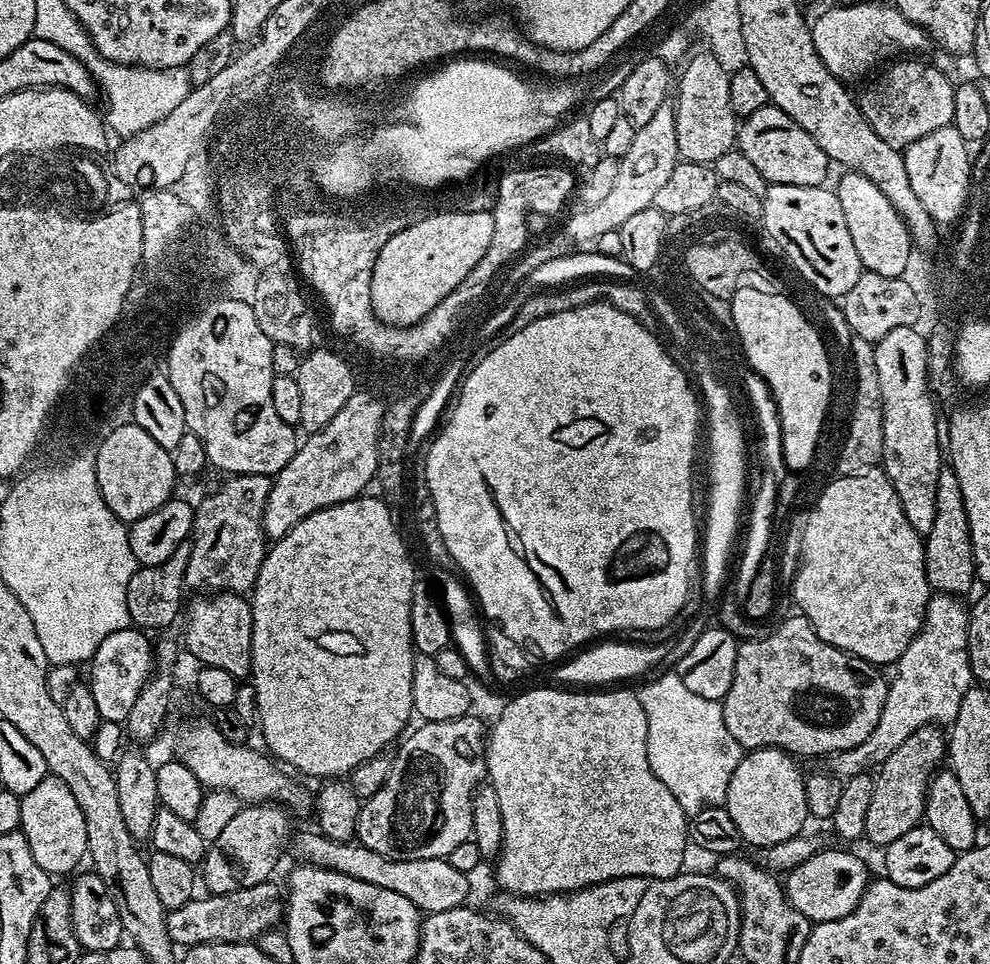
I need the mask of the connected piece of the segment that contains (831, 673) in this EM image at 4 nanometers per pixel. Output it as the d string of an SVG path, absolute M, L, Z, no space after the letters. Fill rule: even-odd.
M793 614L769 636L760 634L745 639L737 647L734 682L730 682L730 690L722 701L726 730L730 730L744 750L781 748L797 757L817 758L823 758L829 752L850 750L870 738L870 730L878 726L882 706L888 701L889 681L886 676L884 680L880 672L883 671L877 665L830 646L830 642L822 642L807 618Z

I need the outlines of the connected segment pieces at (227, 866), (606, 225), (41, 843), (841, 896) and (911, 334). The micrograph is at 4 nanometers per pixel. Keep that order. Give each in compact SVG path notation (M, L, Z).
M275 803L266 804L248 804L242 806L238 810L238 814L234 814L234 819L222 830L222 834L218 834L218 838L214 838L207 845L202 861L202 869L204 868L205 876L202 880L208 883L207 891L209 893L221 896L227 892L234 890L242 890L250 886L258 886L265 883L269 879L268 876L276 868L276 863L280 860L280 851L285 851L286 845L289 843L290 837L293 835L292 828L293 817L290 815L289 809Z
M665 102L660 109L655 111L653 118L645 125L637 127L634 134L634 143L630 145L630 150L626 150L624 156L619 157L618 175L614 181L614 186L606 198L597 204L588 204L584 206L581 212L576 212L568 220L564 232L572 240L577 240L577 245L584 246L589 242L595 242L602 234L610 231L619 231L622 222L628 221L632 215L639 214L640 211L652 207L654 198L658 195L658 190L670 179L670 174L674 166L678 163L678 134L674 134L674 114L672 113L672 104Z
M46 775L42 782L38 782L38 786L34 786L34 790L30 790L30 794L21 796L20 801L20 831L26 834L26 842L30 842L34 862L38 862L42 870L56 878L66 875L67 872L75 873L81 867L80 859L83 861L88 851L86 818L82 818L82 810L74 799L74 794L70 794L66 782L62 782L57 776Z
M828 848L816 852L806 862L794 866L783 877L784 893L788 901L813 924L846 918L858 906L864 889L870 883L868 868L860 856L843 852L840 848Z
M911 328L890 330L886 338L875 344L874 366L878 366L878 386L882 394L882 471L888 475L894 486L894 494L898 494L898 502L902 502L902 514L906 514L906 522L914 526L920 537L930 534L934 527L934 506L938 502L938 474L942 467L942 428L936 425L936 409L932 393L928 388L928 348L922 333Z

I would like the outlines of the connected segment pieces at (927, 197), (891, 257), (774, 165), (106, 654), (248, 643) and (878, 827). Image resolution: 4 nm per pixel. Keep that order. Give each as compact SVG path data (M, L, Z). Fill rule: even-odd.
M949 126L934 130L926 134L926 138L918 138L918 142L903 149L910 187L922 202L922 207L935 218L937 225L955 225L965 213L965 205L970 200L968 183L972 180L972 160L968 157L968 148L962 134Z
M860 172L843 173L834 191L838 202L842 202L842 215L846 218L846 227L850 230L850 238L854 242L854 250L858 250L860 267L863 271L882 274L885 278L902 276L906 261L914 247L908 227L903 218L890 206L886 194L870 182Z
M771 102L739 121L736 143L768 184L821 186L827 181L824 179L828 176L830 161L822 146L818 146L818 142L814 142L814 138L810 138L794 118L790 118L790 114Z
M135 626L122 630L114 630L107 638L102 638L102 646L98 646L92 655L92 680L90 687L94 694L94 703L98 705L101 721L109 720L115 724L127 721L134 702L138 702L138 694L154 673L153 641L148 641L143 631Z
M217 592L204 594L186 608L188 621L184 624L184 644L188 652L200 666L218 666L218 670L226 670L238 678L244 678L252 670L252 606L243 595L234 592Z
M927 724L914 730L914 734L910 734L910 738L906 738L906 742L902 742L902 746L898 746L898 750L890 754L890 758L886 758L886 762L880 765L874 776L876 785L874 794L870 797L870 807L866 809L864 823L865 841L887 846L894 842L894 838L902 838L906 830L921 827L924 803L928 797L928 782L941 767L945 756L945 729L935 724Z

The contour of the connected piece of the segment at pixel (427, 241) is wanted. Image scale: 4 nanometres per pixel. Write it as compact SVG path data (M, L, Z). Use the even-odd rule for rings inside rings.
M455 210L449 212L440 212L437 216L428 216L425 220L413 219L411 224L402 229L402 231L394 234L384 246L374 262L372 281L370 282L370 298L372 299L372 314L375 319L381 320L384 324L393 324L396 328L409 328L411 324L417 324L423 316L428 316L430 310L434 310L434 306L438 306L444 301L451 292L462 282L462 278L466 278L466 274L470 274L470 270L474 270L474 266L478 266L478 262L482 262L482 254L486 254L486 250L490 246L490 238L494 238L494 218L491 211L478 213L458 213Z

